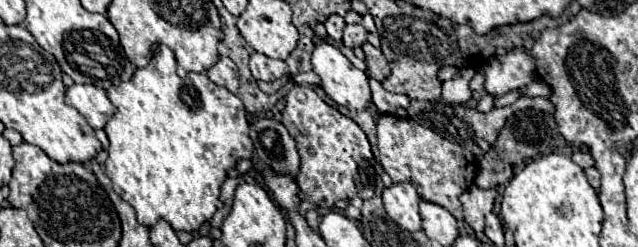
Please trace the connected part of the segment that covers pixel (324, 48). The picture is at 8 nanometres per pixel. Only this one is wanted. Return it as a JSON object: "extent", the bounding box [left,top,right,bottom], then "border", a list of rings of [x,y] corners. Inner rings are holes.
{"extent":[311,40,371,110],"border":[[[319,40],[311,54],[313,72],[321,78],[321,88],[339,106],[363,110],[371,104],[371,90],[365,72],[357,70],[333,44]]]}

